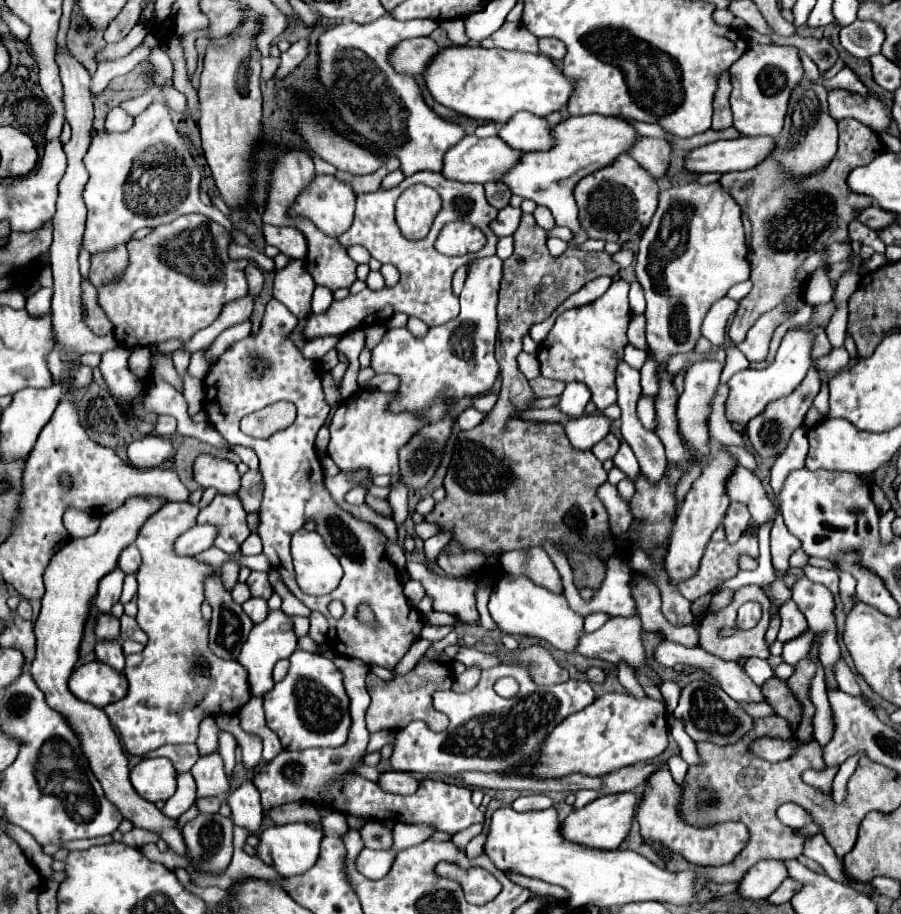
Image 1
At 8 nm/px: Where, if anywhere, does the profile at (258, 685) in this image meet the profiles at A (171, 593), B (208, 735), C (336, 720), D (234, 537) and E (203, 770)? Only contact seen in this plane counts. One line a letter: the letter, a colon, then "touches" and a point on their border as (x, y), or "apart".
A: touches (247, 675)
B: apart
C: touches (268, 690)
D: apart
E: apart

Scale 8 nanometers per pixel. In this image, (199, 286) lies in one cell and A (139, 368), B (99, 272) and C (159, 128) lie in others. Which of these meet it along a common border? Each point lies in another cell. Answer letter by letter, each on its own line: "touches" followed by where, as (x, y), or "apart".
A: touches (144, 346)
B: touches (122, 271)
C: touches (176, 218)

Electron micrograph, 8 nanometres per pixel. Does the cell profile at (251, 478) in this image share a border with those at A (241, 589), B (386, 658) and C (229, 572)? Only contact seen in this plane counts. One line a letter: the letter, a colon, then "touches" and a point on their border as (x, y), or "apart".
A: apart
B: touches (263, 489)
C: apart

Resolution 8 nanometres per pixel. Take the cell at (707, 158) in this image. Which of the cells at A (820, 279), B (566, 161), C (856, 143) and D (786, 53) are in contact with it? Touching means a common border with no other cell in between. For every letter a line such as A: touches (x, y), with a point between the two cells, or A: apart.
A: apart
B: apart
C: touches (746, 169)
D: touches (757, 135)

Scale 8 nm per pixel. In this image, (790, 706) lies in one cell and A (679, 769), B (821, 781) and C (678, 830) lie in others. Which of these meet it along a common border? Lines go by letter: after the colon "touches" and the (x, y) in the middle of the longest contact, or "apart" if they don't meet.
A: apart
B: apart
C: apart

